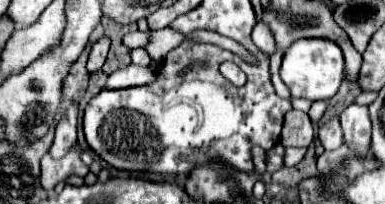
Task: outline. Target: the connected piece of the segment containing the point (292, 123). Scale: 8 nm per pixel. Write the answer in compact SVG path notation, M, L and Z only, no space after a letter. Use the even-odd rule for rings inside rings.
M292 109L284 119L280 143L284 147L310 147L312 141L314 141L314 129L308 119L308 113Z

